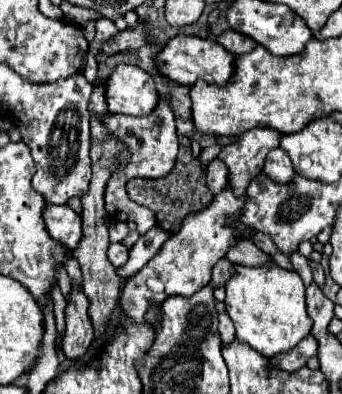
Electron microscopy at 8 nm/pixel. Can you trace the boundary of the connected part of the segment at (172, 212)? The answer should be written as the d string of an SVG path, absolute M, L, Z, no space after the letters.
M179 139L179 157L177 157L177 165L175 169L163 177L163 179L131 179L127 183L127 193L129 197L139 203L139 205L145 205L149 207L155 217L157 217L157 225L161 229L165 229L167 233L177 233L179 231L179 225L183 221L183 217L187 213L193 213L193 211L199 211L203 207L207 207L211 201L213 201L213 191L207 187L205 183L205 177L207 177L207 171L201 163L199 157L193 157L191 153L191 145L185 145L187 139Z

